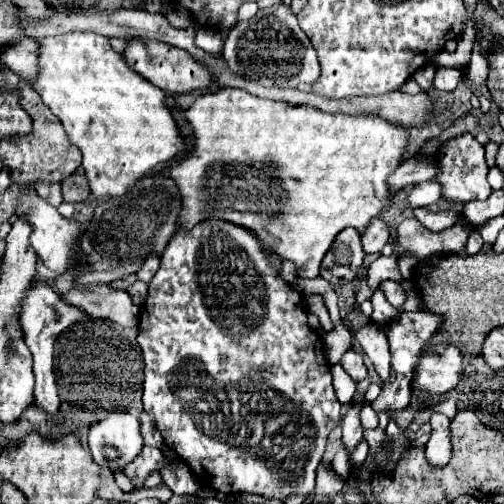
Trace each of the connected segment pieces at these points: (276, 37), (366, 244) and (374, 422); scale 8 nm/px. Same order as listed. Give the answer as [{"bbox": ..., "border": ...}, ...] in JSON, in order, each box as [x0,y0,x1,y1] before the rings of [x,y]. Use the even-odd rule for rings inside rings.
[{"bbox":[223,4,319,88],"border":[[[285,4],[257,10],[251,20],[233,26],[223,46],[223,60],[233,74],[263,86],[295,88],[297,82],[311,84],[319,78],[317,52],[313,50],[307,34],[299,28],[297,16]]]},{"bbox":[361,218,391,254],"border":[[[375,218],[361,236],[363,250],[367,254],[379,254],[383,250],[383,246],[389,242],[389,236],[391,236],[389,234],[389,224],[381,218]]]},{"bbox":[361,403,379,429],"border":[[[365,403],[362,406],[361,423],[364,429],[378,426],[379,423],[378,414],[372,409],[370,403]]]}]

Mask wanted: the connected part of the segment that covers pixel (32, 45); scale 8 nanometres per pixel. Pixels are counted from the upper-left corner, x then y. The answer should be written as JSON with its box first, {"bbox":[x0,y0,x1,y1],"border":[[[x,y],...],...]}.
{"bbox":[3,38,39,82],"border":[[[25,38],[11,44],[3,54],[3,64],[9,66],[27,82],[33,82],[33,76],[37,76],[37,60],[39,60],[39,48],[37,40],[33,38]]]}

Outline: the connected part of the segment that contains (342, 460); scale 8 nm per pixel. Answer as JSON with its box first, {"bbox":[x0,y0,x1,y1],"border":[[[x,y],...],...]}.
{"bbox":[333,448,349,476],"border":[[[341,448],[341,450],[335,454],[335,458],[333,458],[333,468],[335,468],[337,474],[347,476],[347,472],[349,472],[349,460],[347,460],[347,450],[345,450],[345,448]]]}

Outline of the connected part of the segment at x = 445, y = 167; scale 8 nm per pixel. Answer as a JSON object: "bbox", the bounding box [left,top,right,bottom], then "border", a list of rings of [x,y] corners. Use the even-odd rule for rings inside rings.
{"bbox":[437,134,493,202],"border":[[[463,134],[455,140],[449,140],[439,156],[441,170],[437,174],[437,180],[443,186],[443,198],[451,202],[471,202],[471,200],[485,200],[493,192],[493,188],[487,182],[489,166],[485,160],[485,148],[479,144],[471,134]]]}

